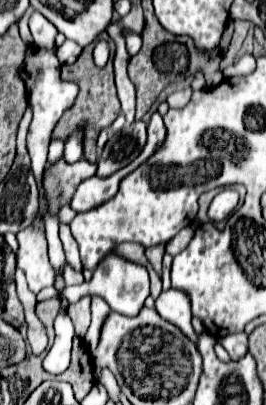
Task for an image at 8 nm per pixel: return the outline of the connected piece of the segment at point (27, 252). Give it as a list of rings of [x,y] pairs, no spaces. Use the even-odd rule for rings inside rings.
[[[42,216],[38,222],[30,226],[30,230],[22,230],[16,234],[18,252],[16,266],[26,274],[28,288],[38,294],[42,288],[54,284],[54,268],[48,262],[48,246],[44,238]]]

